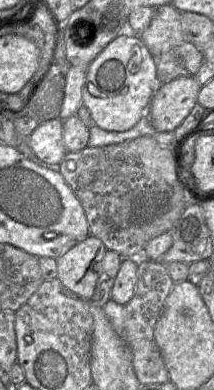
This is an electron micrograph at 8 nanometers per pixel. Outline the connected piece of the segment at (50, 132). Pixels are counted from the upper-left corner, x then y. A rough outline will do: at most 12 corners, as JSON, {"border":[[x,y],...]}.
{"border":[[45,121],[28,137],[34,154],[60,164],[67,153],[63,121]]}

